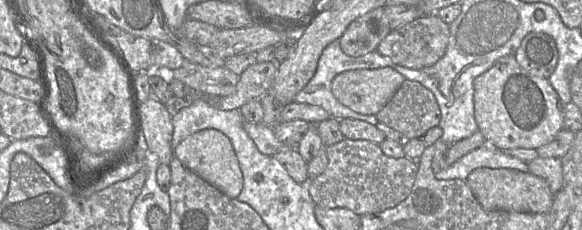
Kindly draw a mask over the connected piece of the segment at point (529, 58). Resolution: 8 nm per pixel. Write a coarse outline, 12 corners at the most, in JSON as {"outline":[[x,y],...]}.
{"outline":[[529,33],[513,56],[548,79],[559,54],[551,36]]}

